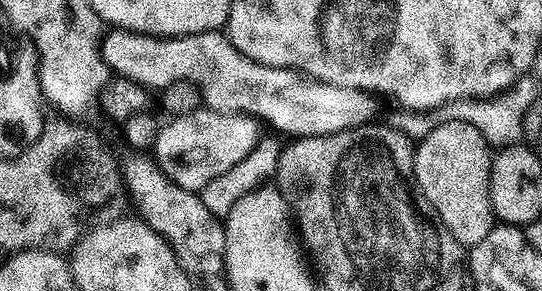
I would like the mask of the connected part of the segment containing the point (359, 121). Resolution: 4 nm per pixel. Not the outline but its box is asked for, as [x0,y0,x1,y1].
[102,29,375,137]

